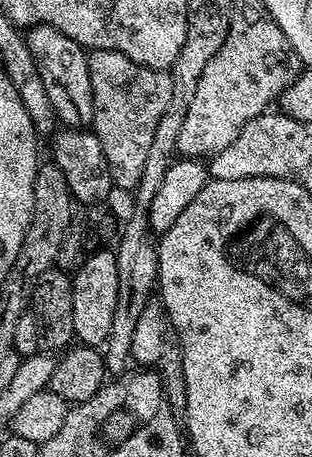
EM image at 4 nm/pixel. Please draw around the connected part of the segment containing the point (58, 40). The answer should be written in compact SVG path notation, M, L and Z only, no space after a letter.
M40 25L29 28L25 40L52 102L57 120L67 127L84 129L91 126L94 119L94 94L91 89L91 78L88 76L89 56L85 48L66 34L60 33L54 26Z

